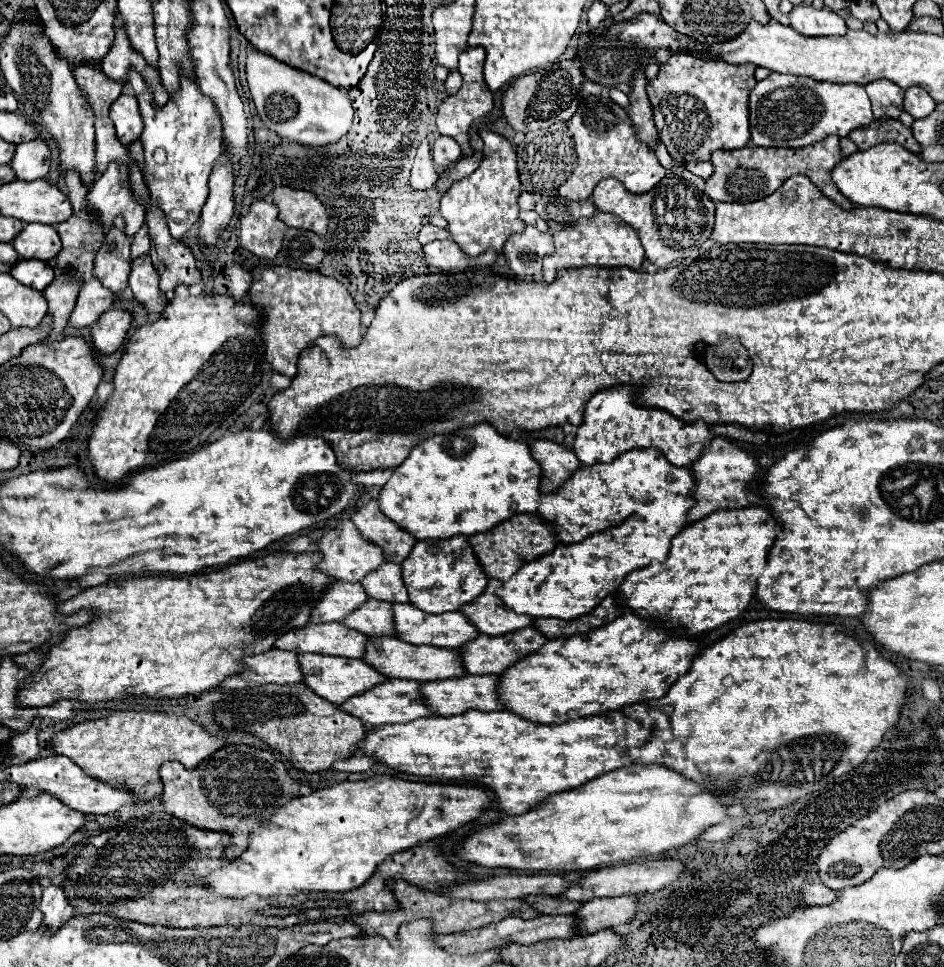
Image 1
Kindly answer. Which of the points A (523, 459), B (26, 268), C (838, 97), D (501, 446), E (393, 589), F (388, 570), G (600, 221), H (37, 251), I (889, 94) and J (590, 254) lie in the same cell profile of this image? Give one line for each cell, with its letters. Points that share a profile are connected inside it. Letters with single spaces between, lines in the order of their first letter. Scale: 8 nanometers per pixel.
A D
B
C
E F
G J
H
I

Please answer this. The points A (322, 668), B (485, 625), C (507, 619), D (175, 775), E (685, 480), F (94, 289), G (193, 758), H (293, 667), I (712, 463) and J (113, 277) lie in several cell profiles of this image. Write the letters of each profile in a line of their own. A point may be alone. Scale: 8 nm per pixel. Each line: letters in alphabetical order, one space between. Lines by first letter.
A
B C
D
E
F
G
H
I
J

